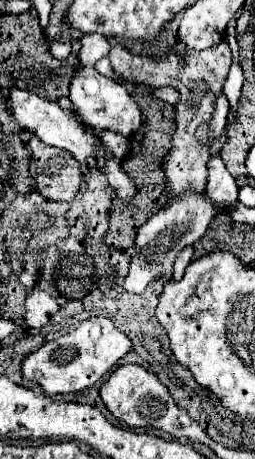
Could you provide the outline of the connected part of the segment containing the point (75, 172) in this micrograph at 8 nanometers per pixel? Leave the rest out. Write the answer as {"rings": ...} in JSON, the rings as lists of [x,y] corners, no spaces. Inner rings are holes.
{"rings":[[[31,138],[31,168],[35,172],[35,182],[39,192],[49,200],[71,202],[81,186],[81,168],[79,162],[65,150],[43,144],[37,138]]]}

